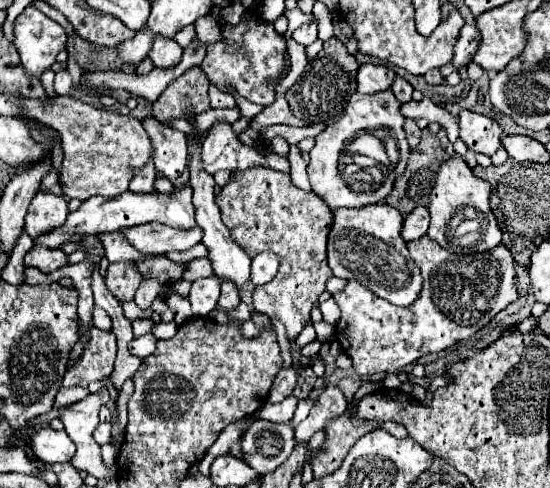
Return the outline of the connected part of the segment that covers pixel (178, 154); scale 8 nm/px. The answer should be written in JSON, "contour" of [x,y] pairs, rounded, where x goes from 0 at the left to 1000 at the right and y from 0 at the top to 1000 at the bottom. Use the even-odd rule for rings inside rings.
{"contour":[[[260,242],[260,258],[282,303],[282,344],[311,373],[325,365],[340,340],[340,287],[336,275],[296,258],[282,242]]]}

